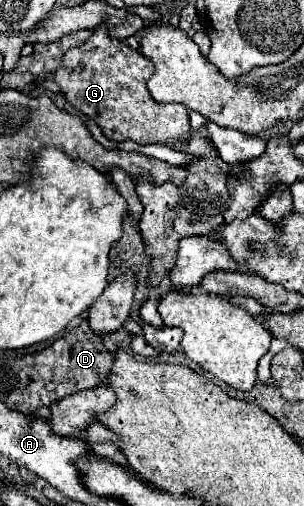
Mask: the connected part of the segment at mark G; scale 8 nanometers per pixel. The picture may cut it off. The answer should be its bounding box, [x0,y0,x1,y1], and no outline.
[54,25,190,145]

